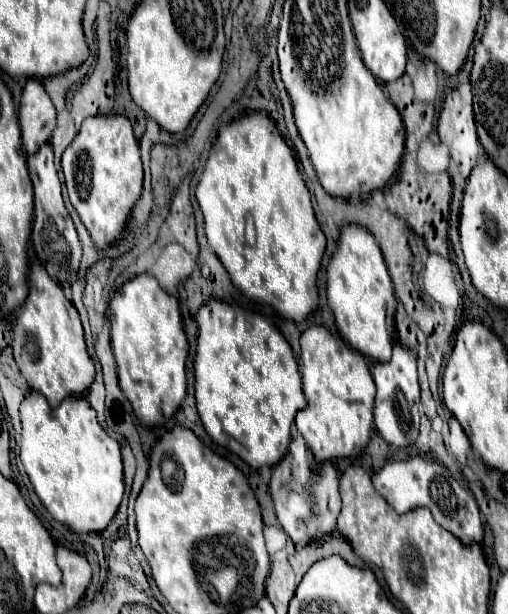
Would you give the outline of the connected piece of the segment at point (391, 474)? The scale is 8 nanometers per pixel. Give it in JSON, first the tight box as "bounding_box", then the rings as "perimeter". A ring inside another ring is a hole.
{"bounding_box":[372,456,484,546],"perimeter":[[[412,456],[408,460],[388,460],[380,472],[372,474],[372,482],[378,492],[392,504],[392,508],[396,508],[396,512],[408,512],[416,506],[426,506],[432,512],[436,524],[454,534],[462,544],[468,546],[482,540],[484,526],[474,494],[460,486],[442,464],[434,462],[434,458]]]}

